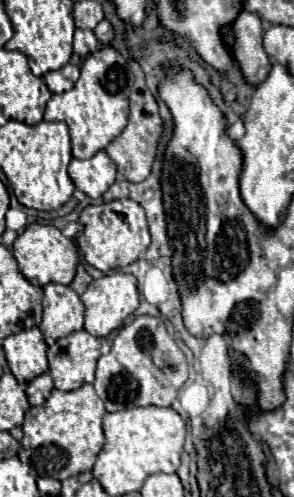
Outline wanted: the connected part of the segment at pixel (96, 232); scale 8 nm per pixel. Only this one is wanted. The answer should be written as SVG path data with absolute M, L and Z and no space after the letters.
M115 199L101 205L89 205L81 211L79 225L81 231L77 235L77 247L83 253L85 261L103 273L107 273L109 269L131 265L149 247L145 209L133 199Z

